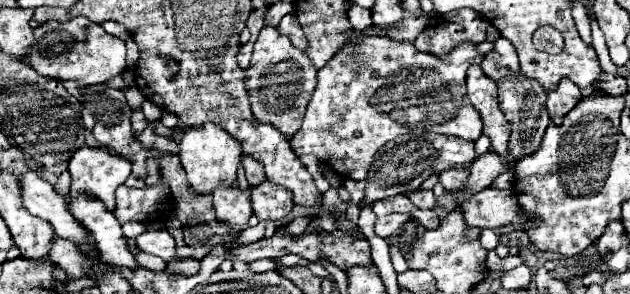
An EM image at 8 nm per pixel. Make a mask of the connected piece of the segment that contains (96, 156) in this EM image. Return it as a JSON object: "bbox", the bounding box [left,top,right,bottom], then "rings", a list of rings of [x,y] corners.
{"bbox":[68,146,132,210],"rings":[[[82,146],[72,154],[68,170],[72,176],[72,196],[86,192],[90,196],[100,198],[108,210],[114,210],[114,192],[130,176],[132,164],[126,158],[110,154],[104,148]]]}

